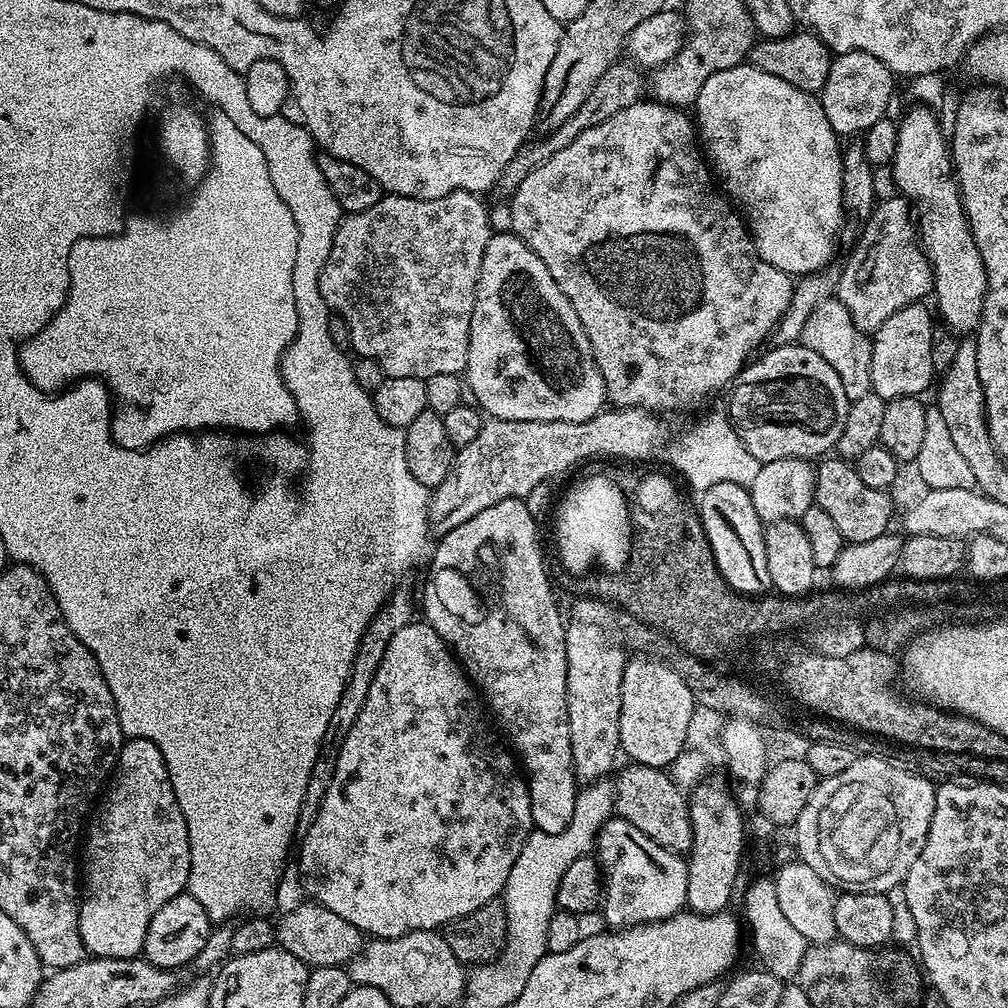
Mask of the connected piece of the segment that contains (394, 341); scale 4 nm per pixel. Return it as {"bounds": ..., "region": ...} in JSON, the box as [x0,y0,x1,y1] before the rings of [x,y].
{"bounds":[320,192,494,381],"region":[[[451,192],[442,198],[419,200],[405,196],[381,195],[370,210],[349,212],[336,227],[334,242],[330,254],[320,271],[320,293],[335,315],[341,316],[350,330],[348,344],[357,357],[374,358],[382,366],[385,377],[418,378],[425,381],[434,378],[434,374],[454,374],[460,376],[467,369],[470,354],[470,318],[474,310],[476,283],[482,270],[482,254],[486,254],[486,242],[494,235],[489,216],[489,205],[483,204],[481,197],[474,192]]]}

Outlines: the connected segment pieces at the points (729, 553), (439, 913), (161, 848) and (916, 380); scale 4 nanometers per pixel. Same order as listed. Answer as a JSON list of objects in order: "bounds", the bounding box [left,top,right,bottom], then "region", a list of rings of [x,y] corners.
[{"bounds":[698,482,772,596],"region":[[[720,482],[701,491],[698,511],[710,550],[727,584],[741,596],[763,596],[772,588],[770,570],[766,570],[766,524],[760,520],[747,487]]]},{"bounds":[298,622,534,940],"region":[[[427,622],[402,626],[402,630],[390,638],[390,646],[386,646],[386,654],[382,654],[382,666],[378,666],[378,674],[374,674],[374,682],[370,682],[366,706],[362,706],[362,714],[358,714],[354,726],[350,726],[350,734],[346,734],[346,742],[342,742],[338,766],[334,770],[334,778],[330,778],[330,790],[326,790],[326,798],[322,798],[318,818],[314,818],[310,830],[303,833],[298,844],[300,880],[308,891],[309,901],[326,906],[326,910],[334,910],[338,918],[346,918],[346,922],[363,932],[365,937],[393,940],[414,930],[435,932],[443,929],[445,925],[466,914],[474,914],[478,906],[486,906],[503,893],[506,878],[510,878],[510,870],[514,870],[514,862],[518,862],[518,854],[534,829],[528,781],[522,775],[513,753],[508,753],[500,745],[501,737],[496,737],[488,729],[483,711],[485,709],[481,697],[460,661],[452,655],[444,639]]]},{"bounds":[78,738,190,958],"region":[[[146,738],[125,739],[116,759],[114,780],[115,776],[116,788],[107,789],[108,797],[100,813],[91,817],[86,828],[88,889],[82,892],[78,926],[84,951],[92,958],[139,957],[144,951],[146,930],[150,930],[150,918],[154,918],[170,898],[187,889],[190,874],[190,838],[186,818],[182,818],[178,798],[174,798],[174,786],[170,786],[170,774],[166,770],[162,750]]]},{"bounds":[871,302,934,402],"region":[[[924,302],[907,304],[902,310],[890,314],[890,318],[886,318],[886,322],[882,322],[882,326],[878,326],[871,337],[872,391],[878,393],[886,402],[903,396],[920,396],[931,384],[933,387],[934,373],[930,350],[934,323],[932,324],[933,313],[930,308],[928,313],[926,305]]]}]

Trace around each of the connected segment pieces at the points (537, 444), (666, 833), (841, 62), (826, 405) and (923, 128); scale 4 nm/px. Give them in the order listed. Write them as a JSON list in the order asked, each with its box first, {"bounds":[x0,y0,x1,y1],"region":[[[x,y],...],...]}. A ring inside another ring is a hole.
[{"bounds":[428,407,670,534],"region":[[[609,407],[586,422],[514,422],[513,420],[485,419],[478,430],[478,438],[465,448],[459,449],[450,466],[450,474],[442,478],[436,488],[431,489],[428,501],[428,523],[434,526],[437,533],[443,534],[454,530],[454,526],[462,526],[462,522],[470,522],[474,514],[482,514],[494,502],[502,502],[511,496],[525,498],[530,490],[539,484],[547,485],[548,480],[568,472],[579,466],[583,460],[592,460],[595,456],[609,456],[616,462],[636,462],[632,460],[648,460],[652,455],[664,448],[670,433],[664,429],[659,415],[646,408]]]},{"bounds":[614,762,693,854],"region":[[[630,762],[626,768],[619,769],[620,774],[614,778],[616,790],[615,806],[617,817],[624,821],[630,822],[632,826],[637,826],[638,830],[646,834],[647,837],[653,838],[664,849],[672,852],[686,854],[691,851],[693,844],[693,824],[689,814],[689,799],[685,791],[676,783],[671,775],[665,770],[656,767],[646,766]]]},{"bounds":[818,52,893,137],"region":[[[842,52],[833,59],[830,74],[826,74],[826,82],[820,88],[818,99],[822,110],[826,110],[826,122],[836,131],[837,137],[859,137],[874,122],[885,119],[889,115],[888,103],[892,100],[893,72],[886,62],[878,62],[874,54],[865,52]]]},{"bounds":[726,342,850,465],"region":[[[802,342],[772,346],[765,356],[759,356],[744,367],[727,393],[726,415],[743,446],[754,458],[760,460],[761,465],[779,459],[811,461],[812,456],[820,458],[831,453],[842,434],[842,426],[846,426],[850,403],[846,390],[842,390],[842,378],[834,374],[830,362],[826,362],[822,354],[814,354],[814,350]]]},{"bounds":[890,107,986,334],"region":[[[912,107],[904,117],[899,117],[896,126],[898,146],[890,165],[892,181],[895,191],[911,201],[918,213],[918,243],[932,268],[935,311],[938,316],[940,311],[943,327],[957,334],[972,334],[980,326],[980,315],[984,309],[986,266],[982,266],[982,254],[978,254],[978,246],[968,225],[968,215],[960,200],[945,129],[944,132],[940,129],[933,109]]]}]

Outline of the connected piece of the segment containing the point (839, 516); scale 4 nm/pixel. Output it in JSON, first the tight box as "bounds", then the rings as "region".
{"bounds":[814,458,892,544],"region":[[[832,458],[821,459],[814,468],[815,507],[826,510],[826,514],[830,514],[830,518],[838,526],[838,534],[842,534],[842,538],[849,544],[870,542],[885,535],[889,531],[888,523],[892,520],[892,500],[888,497],[889,493],[885,490],[874,490],[874,486],[866,486],[866,482],[862,482],[862,478],[858,478],[855,467],[849,461],[839,458],[828,459]]]}

